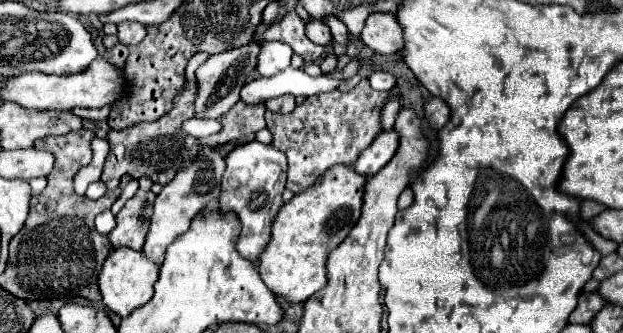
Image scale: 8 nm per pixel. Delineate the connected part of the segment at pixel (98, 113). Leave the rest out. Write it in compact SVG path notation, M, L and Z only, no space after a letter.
M104 106L100 110L84 110L84 108L76 108L72 110L76 116L80 118L88 118L88 120L106 120L108 118L108 112L110 112L110 106Z

